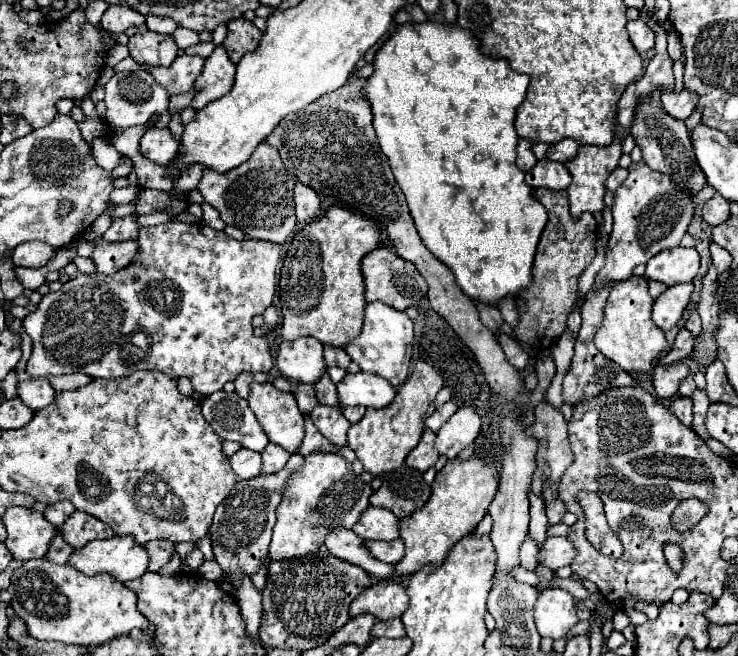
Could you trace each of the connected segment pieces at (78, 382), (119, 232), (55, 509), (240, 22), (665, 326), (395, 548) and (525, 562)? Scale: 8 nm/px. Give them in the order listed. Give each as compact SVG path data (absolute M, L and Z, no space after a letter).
M64 374L64 376L48 376L48 382L52 384L54 390L74 390L74 388L80 388L84 384L88 384L92 378L86 376L86 374Z
M126 216L122 220L112 222L112 226L102 234L102 240L112 244L112 242L122 242L122 240L136 240L138 236L138 226L134 224L134 216Z
M62 500L62 502L56 502L56 504L50 504L46 510L44 510L44 516L50 524L54 524L56 528L60 528L64 524L64 520L74 512L74 506L68 502L68 500Z
M244 18L230 20L228 34L224 40L224 48L230 56L230 60L234 64L238 64L246 52L252 52L258 46L260 36L262 36L262 32L252 22L248 22Z
M690 282L686 284L674 284L670 288L666 288L652 306L652 320L658 328L662 330L670 330L672 326L676 326L684 314L686 304L690 302L690 292L694 290L694 286Z
M400 538L394 542L366 542L366 548L372 552L374 558L390 564L398 564L398 560L402 560L404 556L404 542Z
M526 537L520 547L520 566L526 570L535 571L536 564L538 564L538 548L534 540Z

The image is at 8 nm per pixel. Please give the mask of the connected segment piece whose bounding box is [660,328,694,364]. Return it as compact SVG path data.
M680 328L672 350L660 360L660 364L672 364L678 360L686 360L692 354L692 350L694 350L694 336L686 328Z

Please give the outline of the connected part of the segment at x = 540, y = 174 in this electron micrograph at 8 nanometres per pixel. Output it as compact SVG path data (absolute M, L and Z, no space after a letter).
M538 160L536 166L526 172L526 184L530 184L532 188L552 188L552 190L566 190L572 182L572 176L566 168L566 164L562 162L554 162L554 160Z

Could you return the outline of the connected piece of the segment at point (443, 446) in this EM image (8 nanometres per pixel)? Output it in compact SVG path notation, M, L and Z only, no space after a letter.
M460 408L440 428L434 446L440 454L454 460L460 450L474 442L476 432L480 432L480 416L472 408Z

